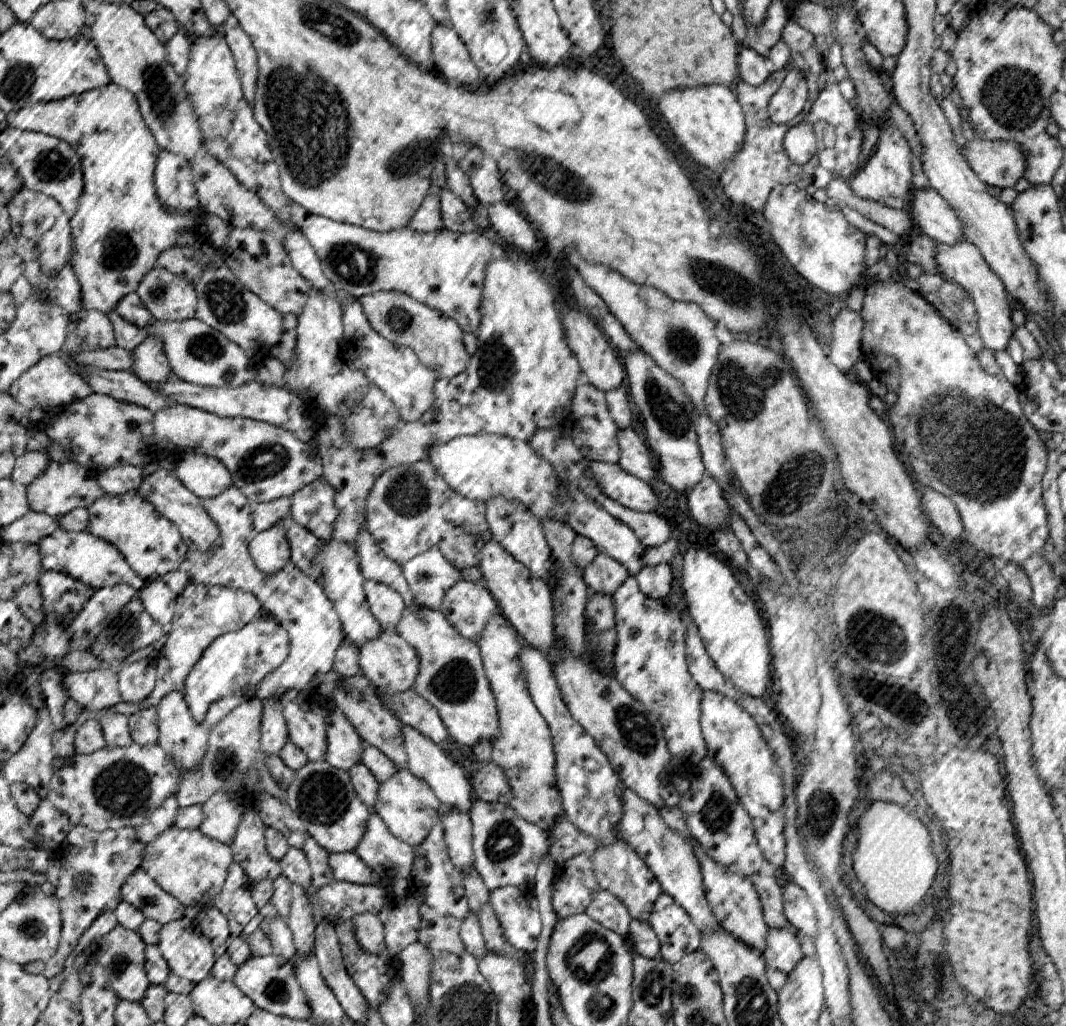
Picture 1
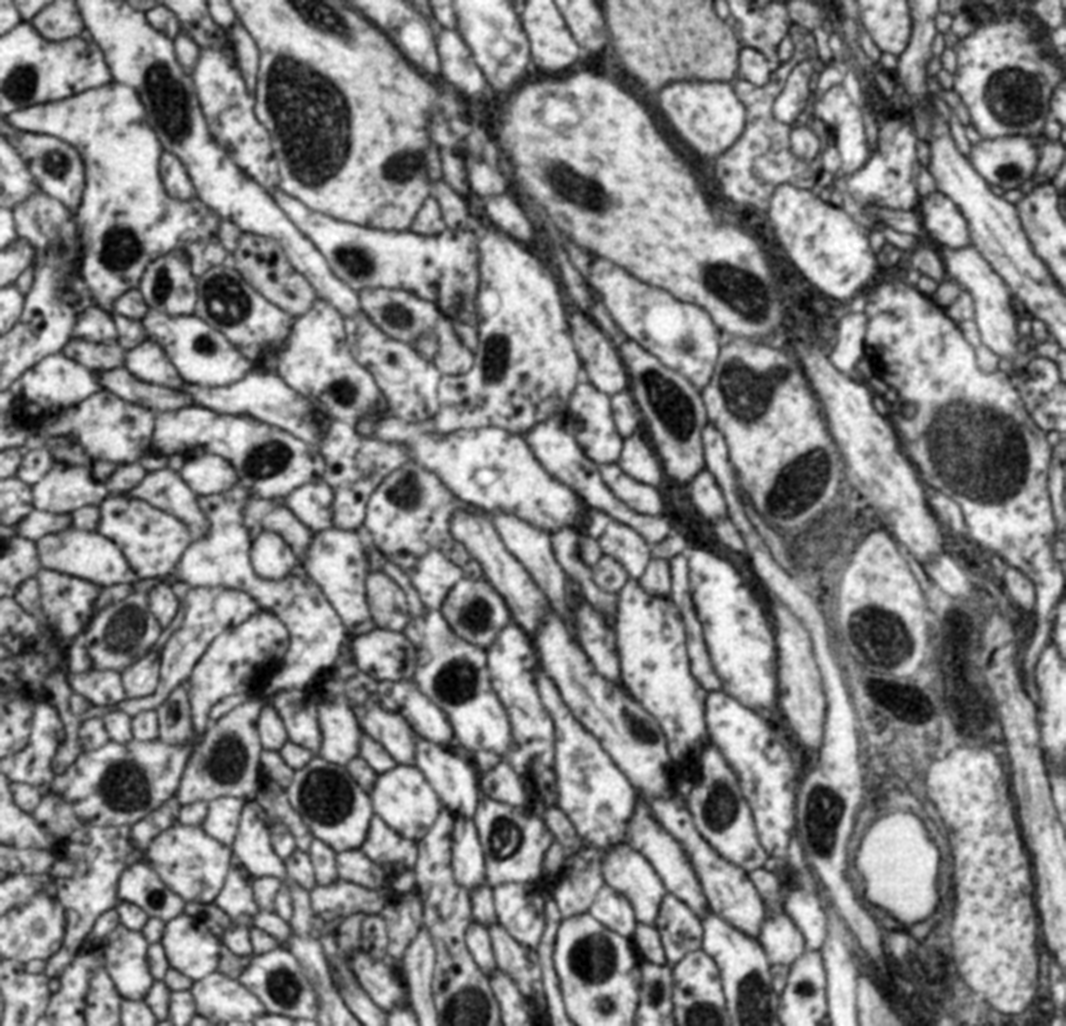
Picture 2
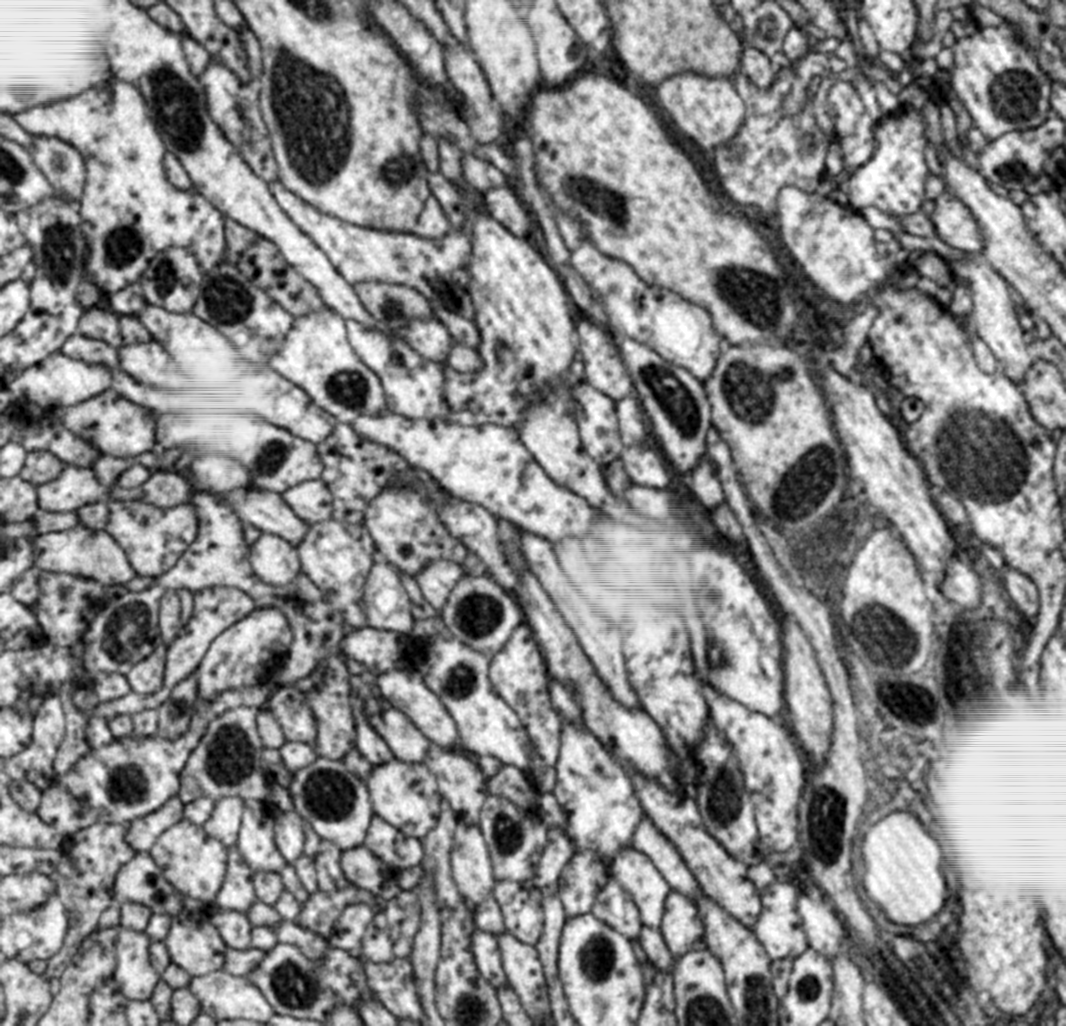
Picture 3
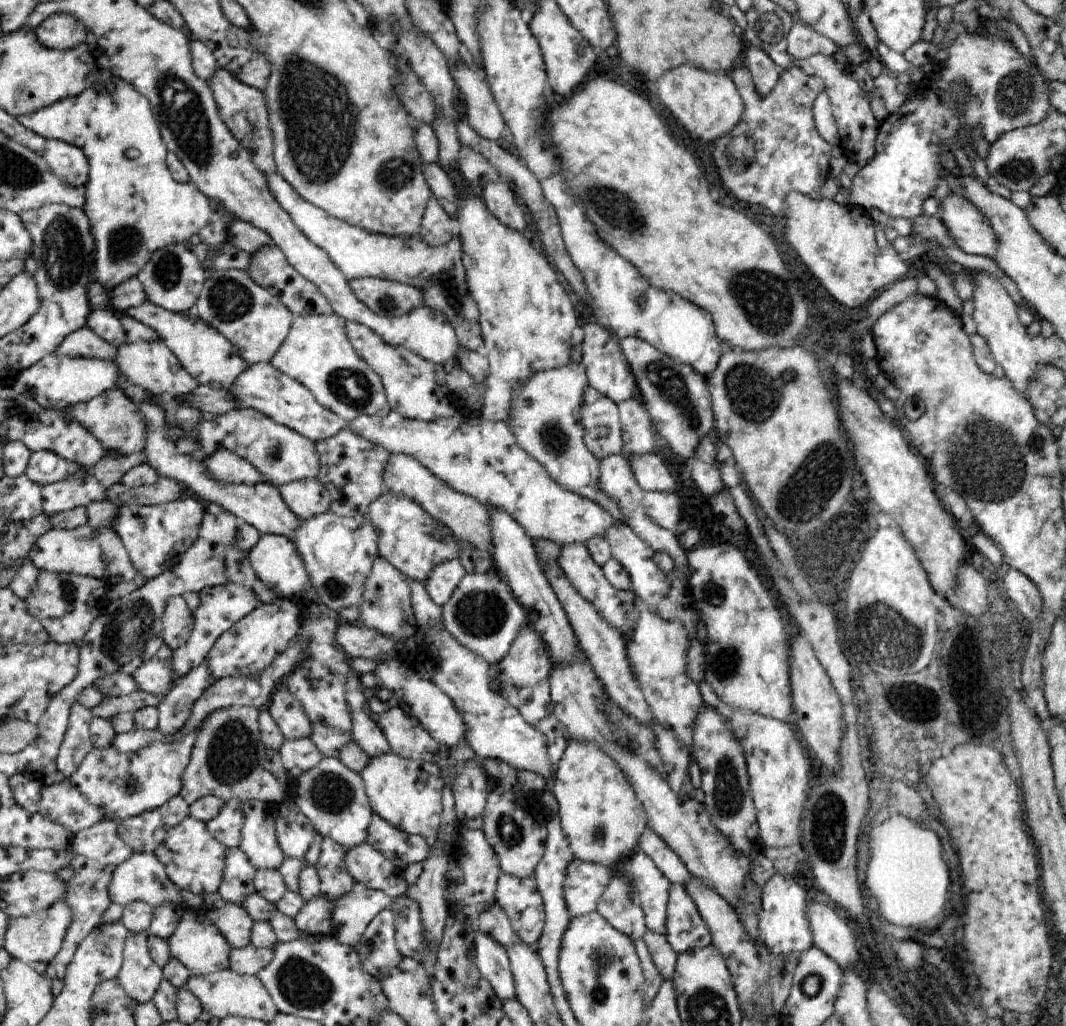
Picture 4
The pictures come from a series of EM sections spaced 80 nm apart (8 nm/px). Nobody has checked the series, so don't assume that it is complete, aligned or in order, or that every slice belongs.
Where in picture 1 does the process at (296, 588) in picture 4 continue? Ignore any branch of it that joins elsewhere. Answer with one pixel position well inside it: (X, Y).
(271, 550)

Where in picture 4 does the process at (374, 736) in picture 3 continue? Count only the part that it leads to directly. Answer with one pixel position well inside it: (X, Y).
(367, 735)

